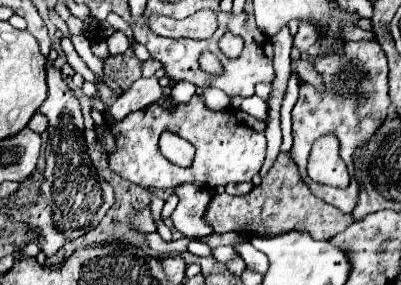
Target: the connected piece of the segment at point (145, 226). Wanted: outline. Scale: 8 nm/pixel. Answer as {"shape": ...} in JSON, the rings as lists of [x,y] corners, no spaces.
{"shape":[[[143,208],[143,210],[135,212],[135,216],[131,216],[131,222],[133,222],[135,228],[139,228],[141,232],[157,232],[157,222],[153,220],[151,208]]]}

